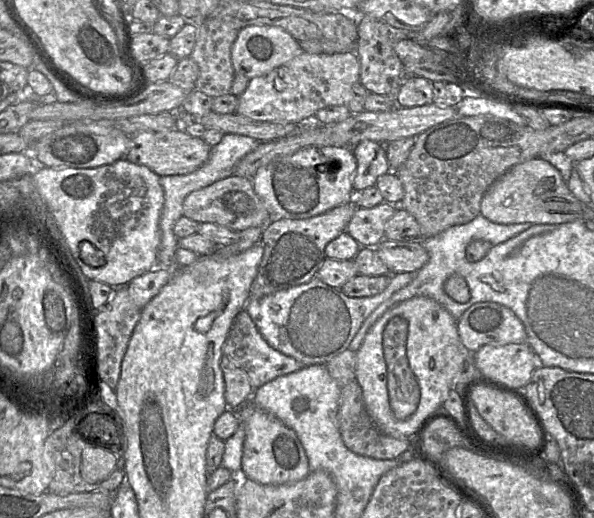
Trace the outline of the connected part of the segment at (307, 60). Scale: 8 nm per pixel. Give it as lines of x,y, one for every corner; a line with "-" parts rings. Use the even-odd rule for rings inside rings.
303,51
269,73
250,79
246,90
238,97
235,113
254,121
309,124
313,122
318,110
328,106
346,105
352,87
358,82
360,82
360,63
354,51
338,54
311,54

